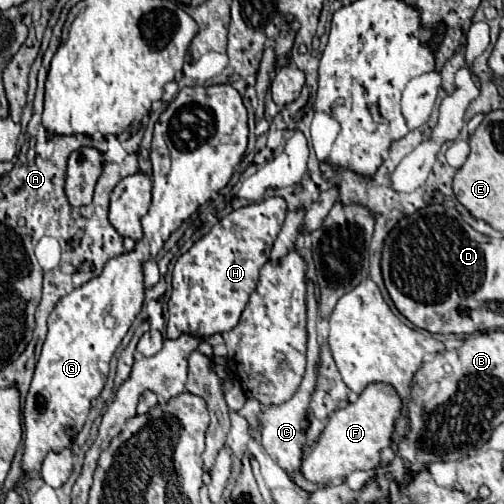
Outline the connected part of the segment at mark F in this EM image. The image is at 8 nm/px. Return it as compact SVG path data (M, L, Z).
M375 383L345 409L335 411L323 429L319 441L307 451L301 473L309 483L325 485L333 479L345 479L357 469L375 469L381 463L381 451L391 447L391 437L395 431L395 421L401 417L401 397L391 389L391 385Z

